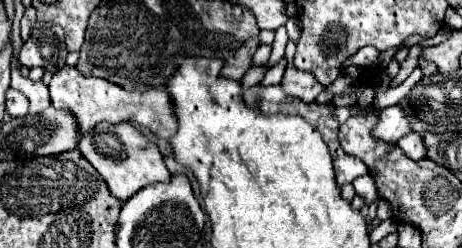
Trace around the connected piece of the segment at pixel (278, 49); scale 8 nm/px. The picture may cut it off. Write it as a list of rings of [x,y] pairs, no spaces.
[[[281,26],[279,30],[275,30],[275,42],[273,42],[273,52],[267,60],[267,70],[271,70],[283,56],[285,56],[285,44],[287,44],[287,30],[285,26]]]

